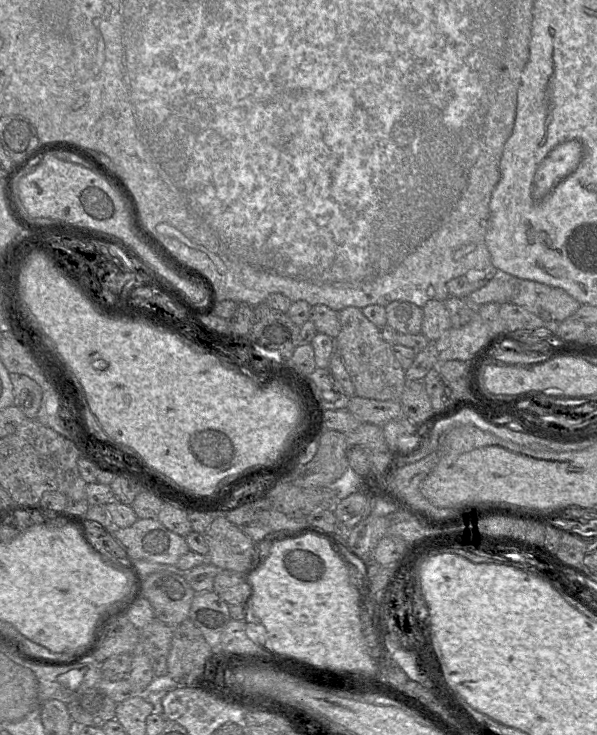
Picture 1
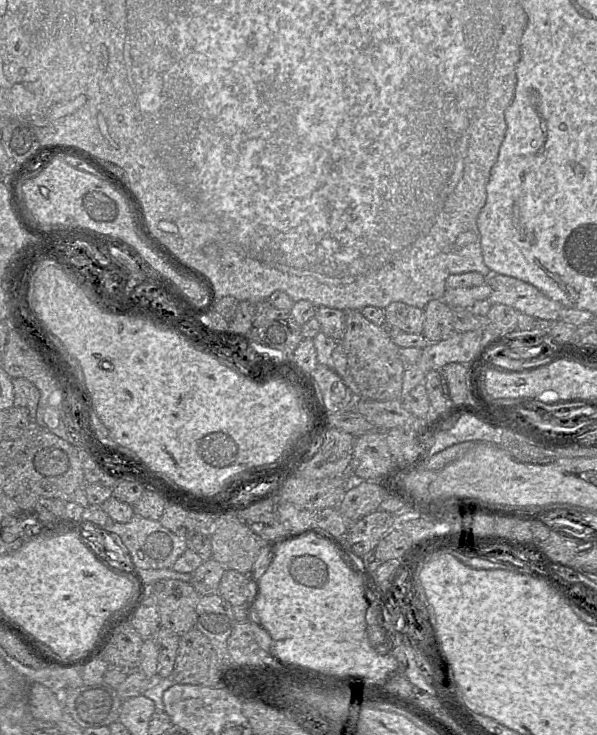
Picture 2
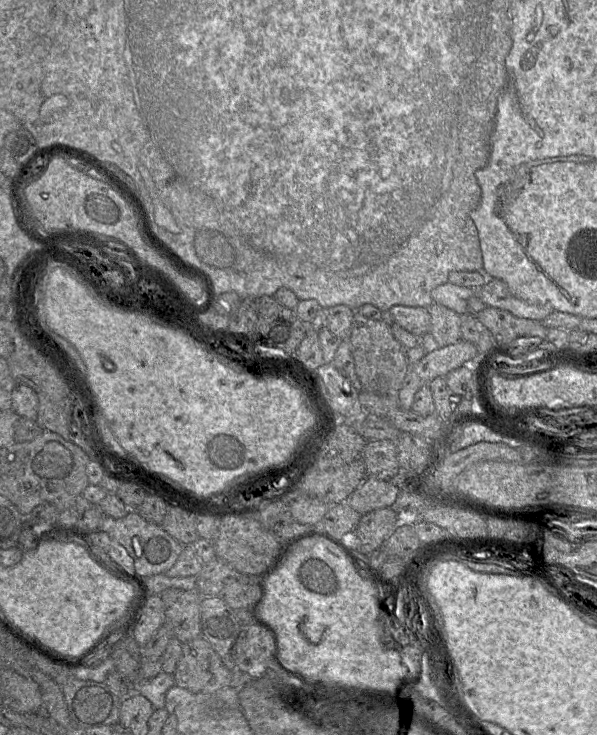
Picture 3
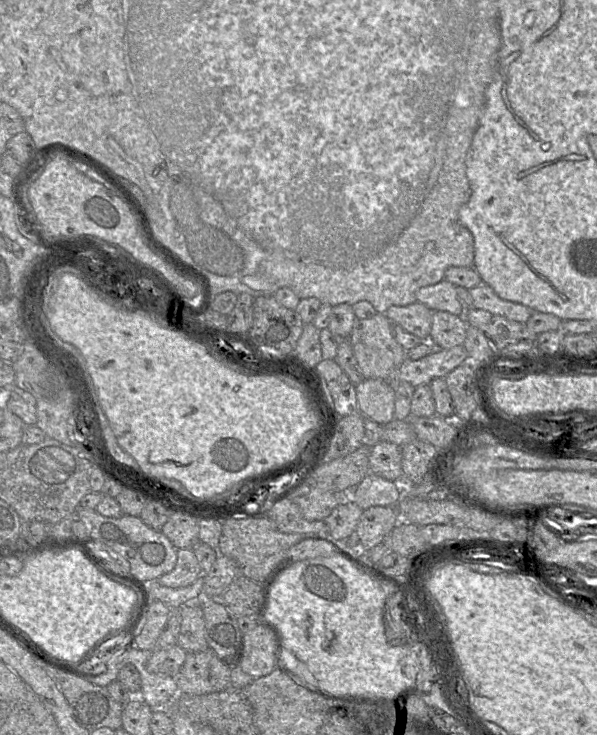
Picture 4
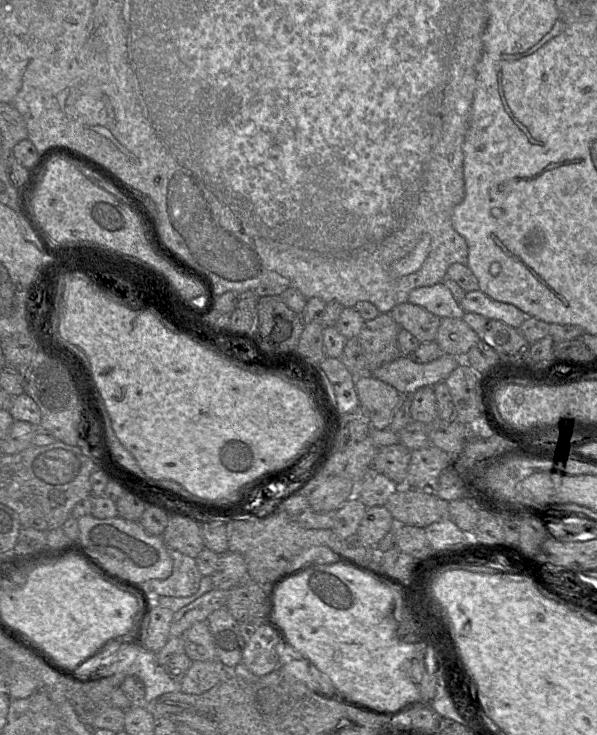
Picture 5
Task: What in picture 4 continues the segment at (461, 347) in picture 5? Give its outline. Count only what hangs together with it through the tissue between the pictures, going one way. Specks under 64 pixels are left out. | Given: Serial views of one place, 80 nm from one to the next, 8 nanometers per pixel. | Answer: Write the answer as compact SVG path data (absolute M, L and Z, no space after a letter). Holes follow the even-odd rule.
M433 311L430 339L423 341L429 341L435 347L441 348L462 345L468 326L464 317L443 311Z

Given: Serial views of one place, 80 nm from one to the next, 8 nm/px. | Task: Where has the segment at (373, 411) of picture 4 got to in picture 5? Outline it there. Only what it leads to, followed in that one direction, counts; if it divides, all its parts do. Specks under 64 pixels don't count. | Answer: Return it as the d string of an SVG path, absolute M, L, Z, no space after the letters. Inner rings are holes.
M372 374L356 376L355 388L371 427L379 430L389 428L393 411L399 401L399 391Z

